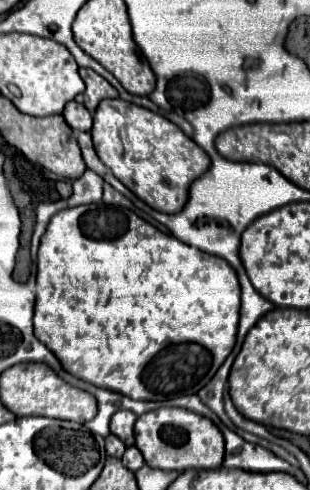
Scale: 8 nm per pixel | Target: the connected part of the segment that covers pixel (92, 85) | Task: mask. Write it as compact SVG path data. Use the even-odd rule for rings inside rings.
M79 69L81 79L85 81L85 93L83 93L83 105L89 109L89 113L95 113L95 107L103 99L113 99L117 97L115 87L111 87L101 75L97 75L91 69Z

